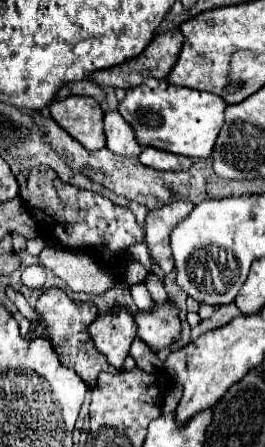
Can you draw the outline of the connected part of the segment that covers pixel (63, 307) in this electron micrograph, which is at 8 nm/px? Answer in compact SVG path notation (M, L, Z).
M50 289L48 293L40 295L40 299L36 303L36 313L46 323L46 339L52 343L60 363L64 367L74 369L86 381L86 387L92 391L96 387L98 373L112 371L112 365L108 365L106 359L100 353L96 353L92 339L88 337L88 327L98 317L96 307L92 303L74 303L60 289Z

